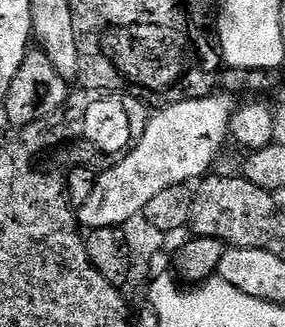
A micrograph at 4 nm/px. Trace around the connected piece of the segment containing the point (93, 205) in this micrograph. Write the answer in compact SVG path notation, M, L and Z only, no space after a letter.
M213 94L201 100L187 100L177 104L169 104L161 107L160 112L149 119L146 130L142 134L139 142L129 151L125 152L122 159L116 161L111 168L103 169L96 177L94 191L90 193L90 198L78 210L78 220L85 229L94 228L118 228L127 225L127 220L139 217L143 213L144 207L150 202L150 198L155 198L157 194L162 194L175 184L188 184L199 181L209 175L212 163L216 160L216 155L224 148L224 143L229 143L230 129L232 126L232 116L234 105L221 94Z

